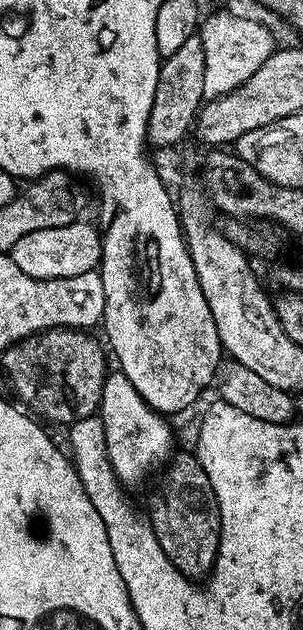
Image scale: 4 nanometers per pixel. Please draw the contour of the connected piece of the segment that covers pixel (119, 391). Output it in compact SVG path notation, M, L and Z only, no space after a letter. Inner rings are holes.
M122 372L108 373L97 414L104 424L109 463L124 487L135 486L147 477L150 479L156 471L168 465L176 449L171 426L167 423L170 421L151 409L149 403L139 395L137 388L133 388L133 384L129 384Z

